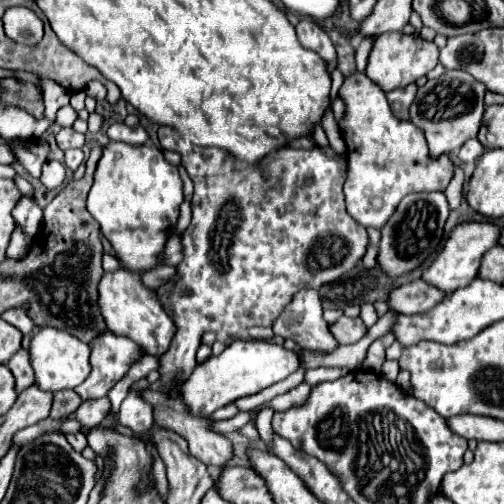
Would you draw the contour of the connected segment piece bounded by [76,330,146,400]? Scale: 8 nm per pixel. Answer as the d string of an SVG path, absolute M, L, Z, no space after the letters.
M110 330L102 332L92 340L92 372L76 388L82 400L104 398L110 388L124 378L130 366L140 360L146 352L124 336L116 336Z

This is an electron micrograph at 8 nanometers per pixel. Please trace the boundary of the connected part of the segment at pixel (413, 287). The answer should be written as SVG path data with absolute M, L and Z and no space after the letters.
M414 280L396 288L390 294L390 308L398 310L400 314L420 314L432 310L446 298L446 292L426 284L424 280Z

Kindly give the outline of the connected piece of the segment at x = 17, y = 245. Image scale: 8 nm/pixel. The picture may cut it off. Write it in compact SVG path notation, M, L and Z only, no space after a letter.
M15 228L12 233L10 244L6 250L6 257L19 260L28 252L28 246L31 245L32 238L26 236L20 228Z

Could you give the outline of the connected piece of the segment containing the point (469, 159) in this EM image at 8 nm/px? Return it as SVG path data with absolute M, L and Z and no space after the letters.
M472 138L472 140L468 140L468 142L460 148L458 158L460 158L464 164L474 164L482 154L484 154L484 146L482 146L476 138Z

